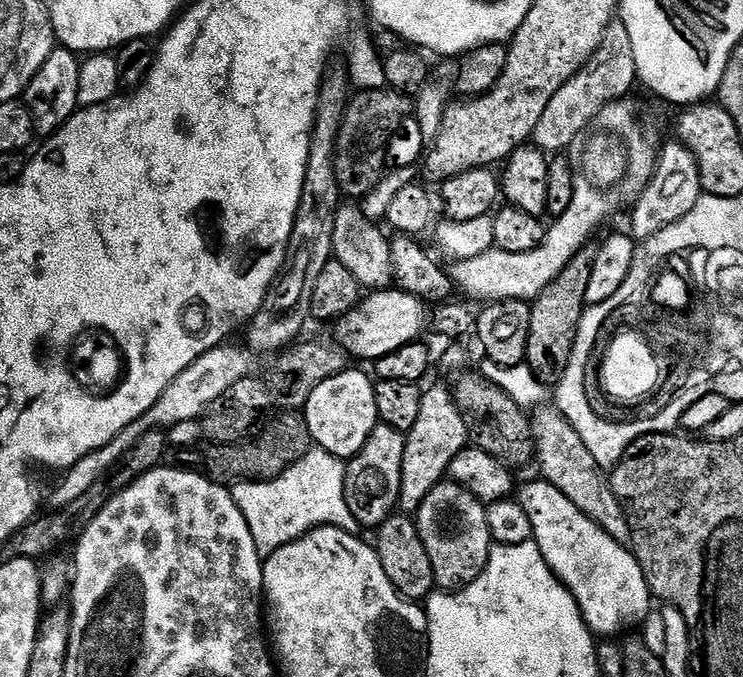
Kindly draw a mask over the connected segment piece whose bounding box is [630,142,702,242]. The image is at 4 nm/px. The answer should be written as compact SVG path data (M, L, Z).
M679 142L668 144L665 148L663 145L659 149L656 172L648 183L647 191L641 193L635 204L631 205L631 235L640 242L657 236L663 228L678 222L678 218L690 214L690 210L694 210L700 195L702 195L700 175L692 152Z

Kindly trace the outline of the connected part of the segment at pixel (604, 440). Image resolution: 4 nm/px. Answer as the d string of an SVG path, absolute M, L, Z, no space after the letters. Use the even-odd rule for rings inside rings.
M575 334L574 346L571 348L571 360L567 363L566 370L560 375L555 383L556 400L555 407L560 413L571 422L579 437L582 438L594 460L598 462L600 468L606 472L616 468L618 462L625 456L625 450L635 442L638 430L626 422L612 422L596 414L593 401L588 394L587 380L585 378L585 366L592 348L596 344L597 338L594 336L579 336Z

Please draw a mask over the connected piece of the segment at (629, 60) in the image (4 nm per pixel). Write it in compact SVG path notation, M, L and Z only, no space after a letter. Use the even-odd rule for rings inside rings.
M616 18L588 63L565 82L554 98L550 98L550 106L546 106L542 118L538 118L538 126L532 132L531 143L545 154L563 153L607 104L623 100L631 93L628 91L635 80L637 83L638 48L632 45L632 36L627 26L620 18Z

